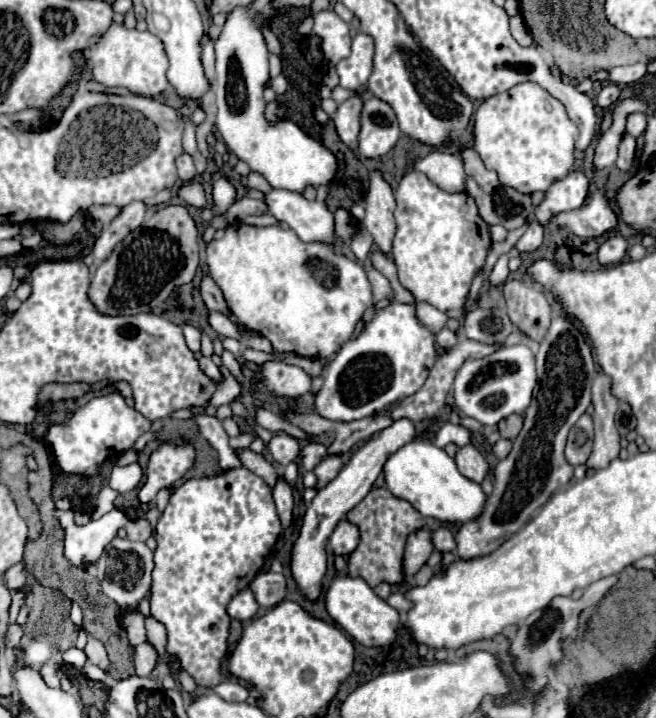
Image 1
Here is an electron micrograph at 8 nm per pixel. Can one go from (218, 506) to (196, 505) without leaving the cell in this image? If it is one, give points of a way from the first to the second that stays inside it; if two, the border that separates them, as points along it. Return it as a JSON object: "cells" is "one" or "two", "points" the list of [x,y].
{"cells":"one","points":[[200,503]]}

